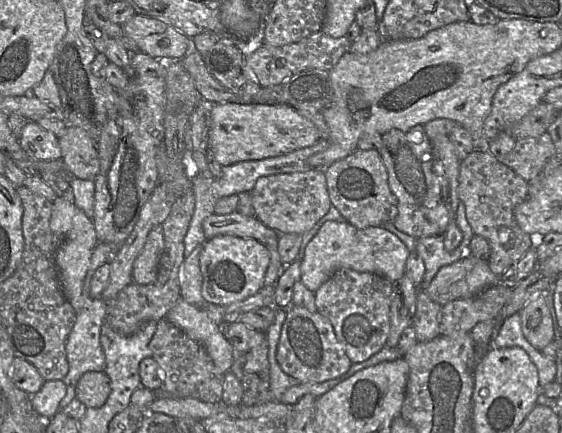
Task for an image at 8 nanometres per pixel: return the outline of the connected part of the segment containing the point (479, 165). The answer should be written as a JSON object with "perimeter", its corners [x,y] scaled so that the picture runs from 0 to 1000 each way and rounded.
{"perimeter":[[[843,344],[819,374],[815,455],[827,476],[829,503],[843,540],[861,547],[872,564],[868,605],[872,624],[891,640],[904,621],[945,575],[947,552],[922,520],[915,483],[940,455],[941,420],[920,404],[909,388],[884,370],[867,346]]]}

